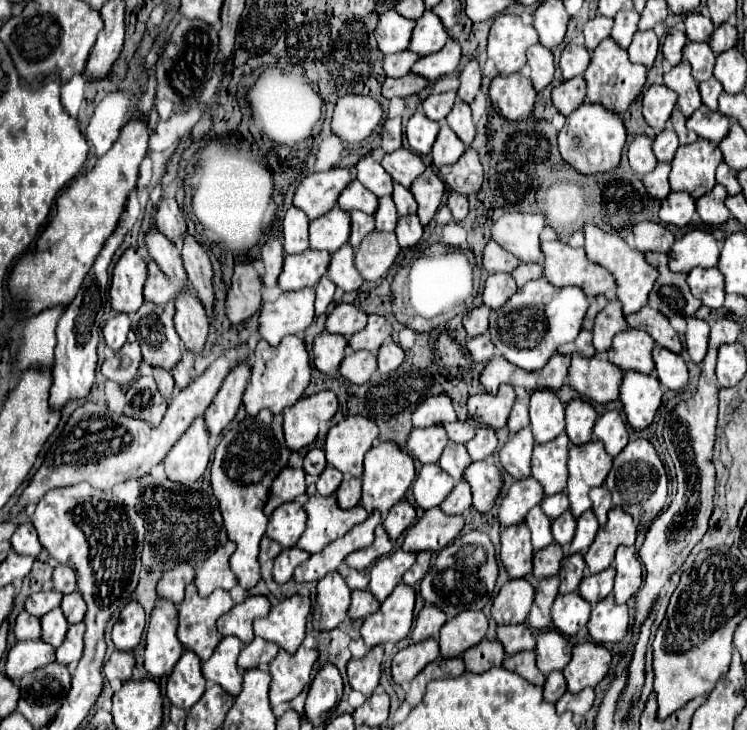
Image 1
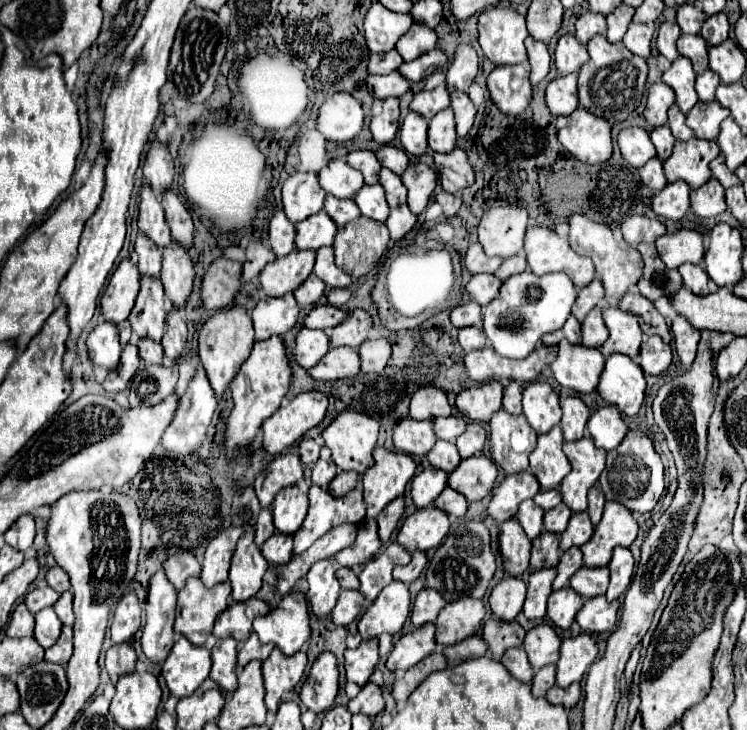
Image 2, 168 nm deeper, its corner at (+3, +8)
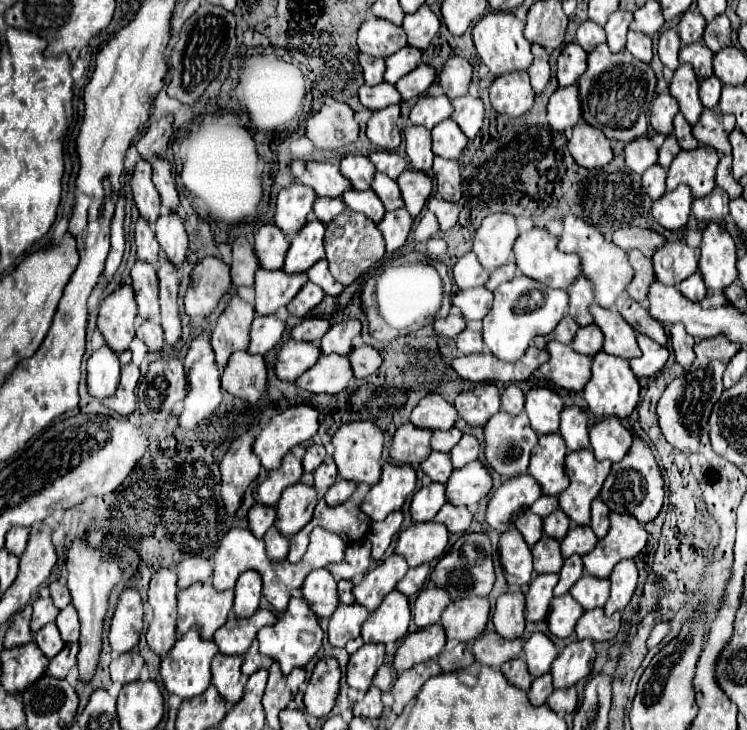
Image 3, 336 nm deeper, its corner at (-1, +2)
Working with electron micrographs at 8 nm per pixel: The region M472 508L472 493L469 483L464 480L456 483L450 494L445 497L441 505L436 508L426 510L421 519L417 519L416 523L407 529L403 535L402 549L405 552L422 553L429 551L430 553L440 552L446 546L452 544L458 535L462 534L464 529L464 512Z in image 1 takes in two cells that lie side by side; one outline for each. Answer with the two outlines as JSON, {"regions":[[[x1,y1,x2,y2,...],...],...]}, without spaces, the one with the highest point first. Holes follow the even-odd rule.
{"regions":[[[462,479,456,483,450,494,441,502,439,508,445,514,464,515,464,512,472,508,472,493,469,483]],[[439,507,426,510,421,519,403,535,402,549,405,552,440,552,452,544,464,529,464,515,445,514]]]}

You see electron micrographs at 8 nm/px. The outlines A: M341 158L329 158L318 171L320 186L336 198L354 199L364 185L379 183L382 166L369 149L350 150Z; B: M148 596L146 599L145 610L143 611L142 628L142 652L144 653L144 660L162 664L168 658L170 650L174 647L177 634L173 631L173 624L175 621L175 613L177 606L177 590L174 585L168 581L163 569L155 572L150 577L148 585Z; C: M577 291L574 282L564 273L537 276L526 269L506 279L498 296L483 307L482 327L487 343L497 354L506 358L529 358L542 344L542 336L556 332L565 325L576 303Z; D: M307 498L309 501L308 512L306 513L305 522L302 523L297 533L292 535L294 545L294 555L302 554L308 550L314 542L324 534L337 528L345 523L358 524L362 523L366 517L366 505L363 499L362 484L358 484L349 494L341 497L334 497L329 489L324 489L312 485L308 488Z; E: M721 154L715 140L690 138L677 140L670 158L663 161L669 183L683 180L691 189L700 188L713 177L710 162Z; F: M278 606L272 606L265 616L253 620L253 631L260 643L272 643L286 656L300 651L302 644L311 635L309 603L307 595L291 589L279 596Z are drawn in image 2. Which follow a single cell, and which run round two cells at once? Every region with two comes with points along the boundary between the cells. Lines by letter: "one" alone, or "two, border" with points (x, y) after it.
A: two, border (344, 157), (361, 173), (365, 184)
B: one
C: one
D: one
E: one
F: one

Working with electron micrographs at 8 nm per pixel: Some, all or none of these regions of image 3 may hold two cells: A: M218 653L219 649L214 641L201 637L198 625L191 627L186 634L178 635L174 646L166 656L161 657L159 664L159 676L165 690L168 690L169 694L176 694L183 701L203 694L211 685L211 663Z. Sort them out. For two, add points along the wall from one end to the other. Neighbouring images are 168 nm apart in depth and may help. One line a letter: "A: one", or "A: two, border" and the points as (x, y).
A: one

